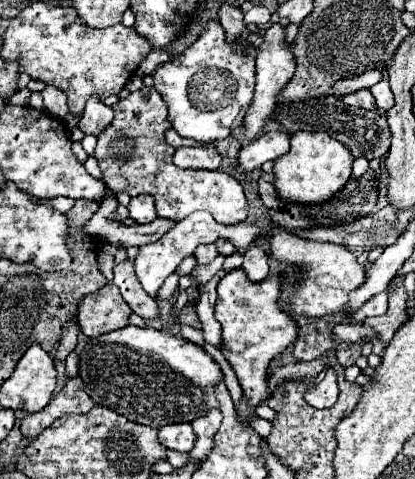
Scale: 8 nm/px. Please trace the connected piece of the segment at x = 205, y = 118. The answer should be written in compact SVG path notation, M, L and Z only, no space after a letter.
M210 19L200 39L182 55L162 63L154 71L154 89L168 105L168 119L180 137L190 137L198 143L214 143L230 137L240 125L244 111L252 99L254 59L258 47L230 43L226 31L216 19Z

